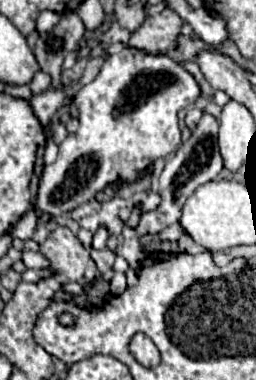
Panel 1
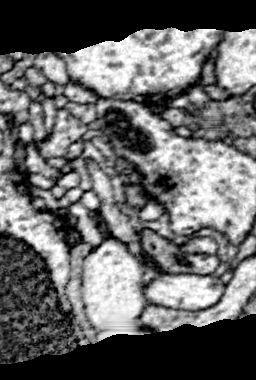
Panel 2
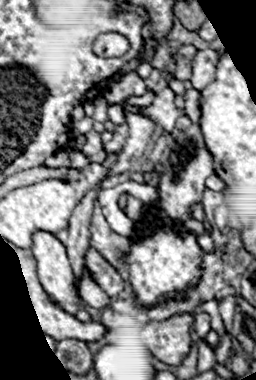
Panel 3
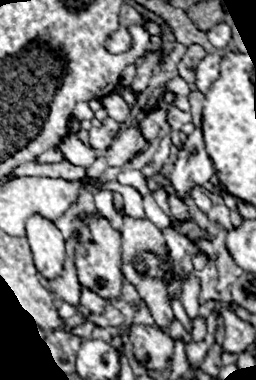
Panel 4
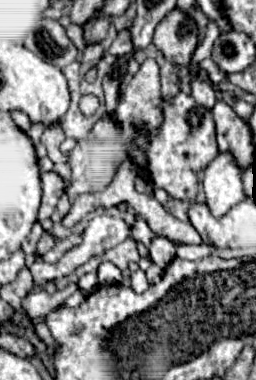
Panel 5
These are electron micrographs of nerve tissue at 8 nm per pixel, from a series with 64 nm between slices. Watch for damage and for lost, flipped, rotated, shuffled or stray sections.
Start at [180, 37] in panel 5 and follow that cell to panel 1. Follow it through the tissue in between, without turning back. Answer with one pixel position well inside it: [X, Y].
[158, 36]

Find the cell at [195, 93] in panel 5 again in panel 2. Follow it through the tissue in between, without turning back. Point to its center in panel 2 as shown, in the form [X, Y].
[167, 258]

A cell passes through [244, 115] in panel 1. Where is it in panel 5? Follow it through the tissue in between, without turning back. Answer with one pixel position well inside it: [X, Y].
[223, 186]

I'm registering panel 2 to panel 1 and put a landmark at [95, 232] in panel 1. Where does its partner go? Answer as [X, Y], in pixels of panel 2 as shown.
[83, 161]

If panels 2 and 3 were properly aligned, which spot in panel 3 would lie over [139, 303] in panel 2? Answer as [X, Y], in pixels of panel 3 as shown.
[29, 246]

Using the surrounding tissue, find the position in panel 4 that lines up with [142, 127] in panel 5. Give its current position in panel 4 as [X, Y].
[142, 253]

